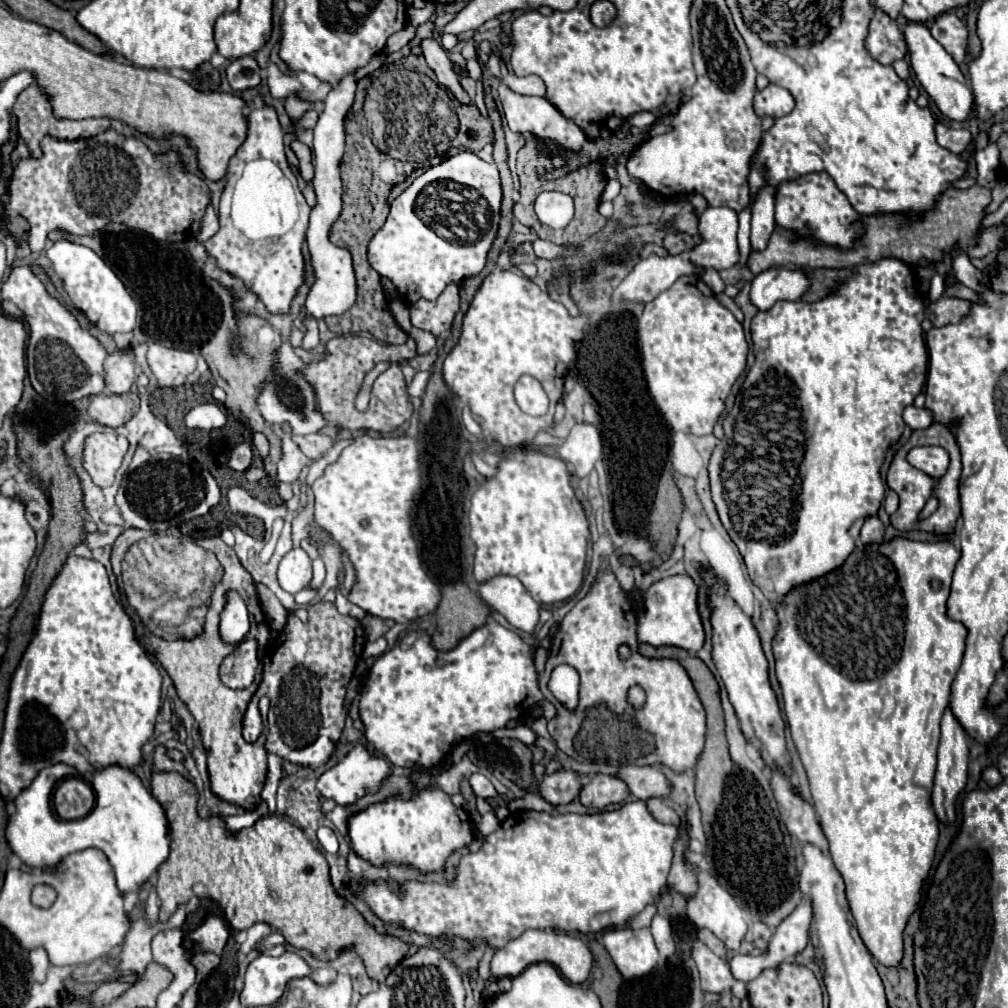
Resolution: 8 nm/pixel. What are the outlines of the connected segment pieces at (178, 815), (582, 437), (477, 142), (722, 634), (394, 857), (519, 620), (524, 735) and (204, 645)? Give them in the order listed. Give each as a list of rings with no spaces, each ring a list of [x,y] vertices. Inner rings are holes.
[[[156,772],[152,776],[152,796],[160,802],[160,806],[166,812],[168,824],[170,824],[170,856],[158,870],[158,898],[160,898],[160,922],[168,922],[170,916],[176,912],[176,906],[186,904],[190,898],[194,898],[194,886],[202,884],[206,888],[206,898],[212,898],[220,908],[224,910],[224,920],[230,924],[234,932],[246,930],[252,924],[264,922],[272,928],[278,928],[286,942],[294,948],[308,950],[318,960],[336,960],[340,950],[354,950],[372,980],[384,982],[386,976],[396,968],[396,964],[404,958],[408,952],[408,942],[392,938],[392,936],[380,936],[372,926],[368,926],[362,918],[362,914],[344,898],[340,898],[330,882],[328,874],[328,862],[318,852],[310,840],[300,832],[300,828],[288,824],[280,816],[266,816],[260,818],[254,826],[244,828],[236,836],[222,836],[222,820],[218,816],[202,820],[196,812],[198,802],[198,790],[192,782],[182,778],[176,772]],[[270,890],[278,894],[278,900],[272,900]]]
[[[576,424],[556,454],[574,466],[578,478],[586,478],[594,468],[598,456],[602,456],[602,440],[592,424]]]
[[[460,104],[460,108],[456,108],[456,114],[458,114],[458,120],[460,120],[460,130],[458,130],[456,140],[452,142],[452,148],[448,150],[450,154],[464,152],[464,150],[478,152],[478,150],[482,150],[488,142],[494,140],[490,120],[482,118],[480,112],[476,110],[476,106],[464,108],[464,106]]]
[[[700,566],[698,570],[704,576],[704,582],[710,590],[708,608],[710,608],[710,624],[712,624],[712,658],[728,690],[730,702],[740,718],[744,738],[754,748],[760,750],[760,756],[768,766],[780,766],[790,776],[788,752],[786,752],[786,740],[784,740],[784,722],[780,716],[776,694],[768,680],[768,662],[762,652],[758,632],[752,620],[730,598],[728,586],[724,584],[724,580],[718,574],[706,570],[704,566]]]
[[[418,774],[420,794],[412,800],[396,800],[372,804],[348,822],[352,848],[372,864],[412,864],[420,872],[442,872],[444,860],[456,848],[464,848],[474,840],[470,816],[450,802],[450,796],[438,788],[430,788],[430,778]]]
[[[496,576],[478,586],[480,598],[518,630],[534,632],[540,616],[540,604],[528,594],[520,580],[514,576]]]
[[[520,724],[520,726],[516,726],[516,728],[502,728],[502,730],[496,730],[494,737],[520,740],[520,742],[524,742],[526,746],[534,744],[534,740],[536,740],[536,734],[534,734],[528,726],[524,726],[524,724]]]
[[[218,536],[196,540],[196,544],[200,544],[206,550],[212,550],[218,556],[220,564],[224,566],[224,580],[214,590],[212,604],[206,614],[204,630],[194,640],[174,640],[174,642],[166,642],[166,640],[156,638],[154,634],[146,632],[144,648],[152,656],[156,656],[156,660],[168,672],[180,700],[186,704],[186,708],[190,710],[190,714],[198,722],[202,744],[204,744],[204,750],[208,756],[210,790],[224,802],[236,804],[244,810],[254,810],[256,808],[254,804],[258,802],[258,796],[262,792],[262,786],[264,786],[264,780],[268,774],[268,762],[266,762],[264,740],[258,740],[256,744],[248,744],[242,738],[243,718],[248,703],[254,695],[254,688],[232,690],[232,688],[224,686],[218,678],[218,668],[220,668],[224,656],[228,656],[228,652],[232,652],[232,644],[222,642],[222,638],[218,634],[220,612],[224,610],[226,594],[230,590],[234,590],[246,602],[248,612],[250,612],[250,636],[252,638],[256,638],[260,644],[268,644],[270,642],[270,628],[268,628],[268,620],[264,618],[264,612],[260,608],[260,602],[256,600],[256,586],[254,586],[250,574],[240,564],[236,552],[230,546],[226,546]]]

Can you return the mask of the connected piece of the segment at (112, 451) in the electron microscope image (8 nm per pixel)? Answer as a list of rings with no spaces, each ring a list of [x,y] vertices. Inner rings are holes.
[[[92,434],[84,440],[82,466],[98,488],[108,488],[120,468],[129,448],[128,440],[120,434]]]

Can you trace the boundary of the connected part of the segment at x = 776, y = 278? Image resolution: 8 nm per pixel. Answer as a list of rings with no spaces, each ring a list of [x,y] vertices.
[[[770,268],[754,276],[750,284],[750,302],[758,310],[770,310],[778,300],[798,300],[808,290],[808,276],[802,270]]]

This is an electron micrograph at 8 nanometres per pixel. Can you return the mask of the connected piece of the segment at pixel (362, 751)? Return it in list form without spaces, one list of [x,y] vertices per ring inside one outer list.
[[[356,744],[336,766],[332,766],[330,770],[326,770],[320,778],[318,778],[318,790],[324,798],[334,800],[340,806],[352,806],[356,804],[362,796],[370,794],[370,792],[378,792],[378,788],[382,786],[382,782],[390,776],[390,762],[382,756],[372,756],[366,746]]]

